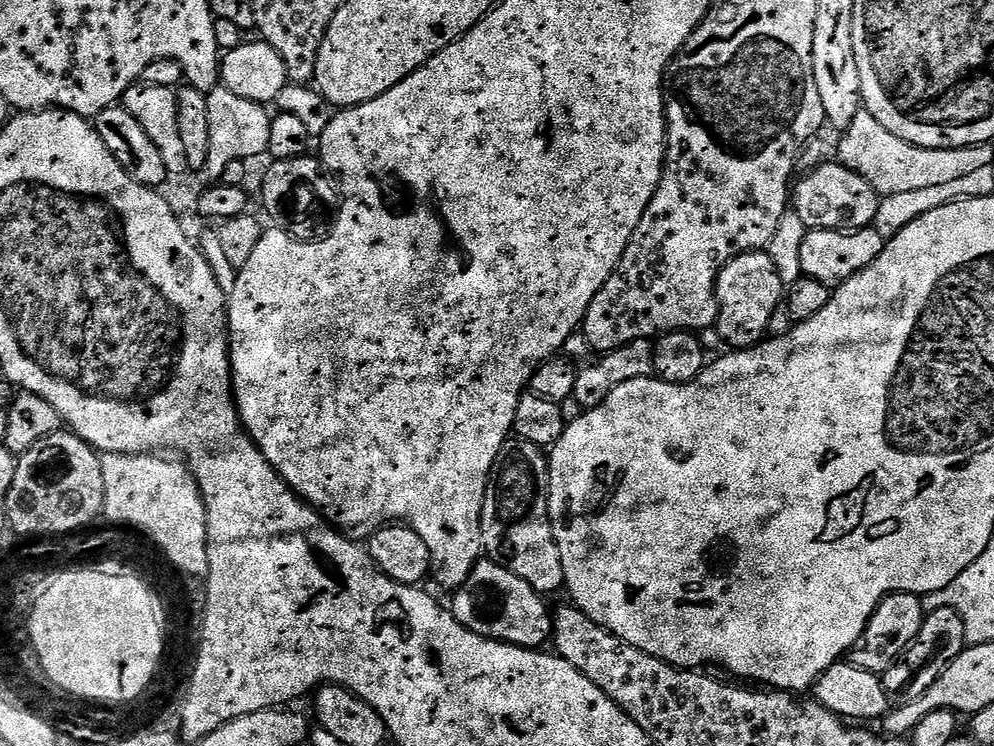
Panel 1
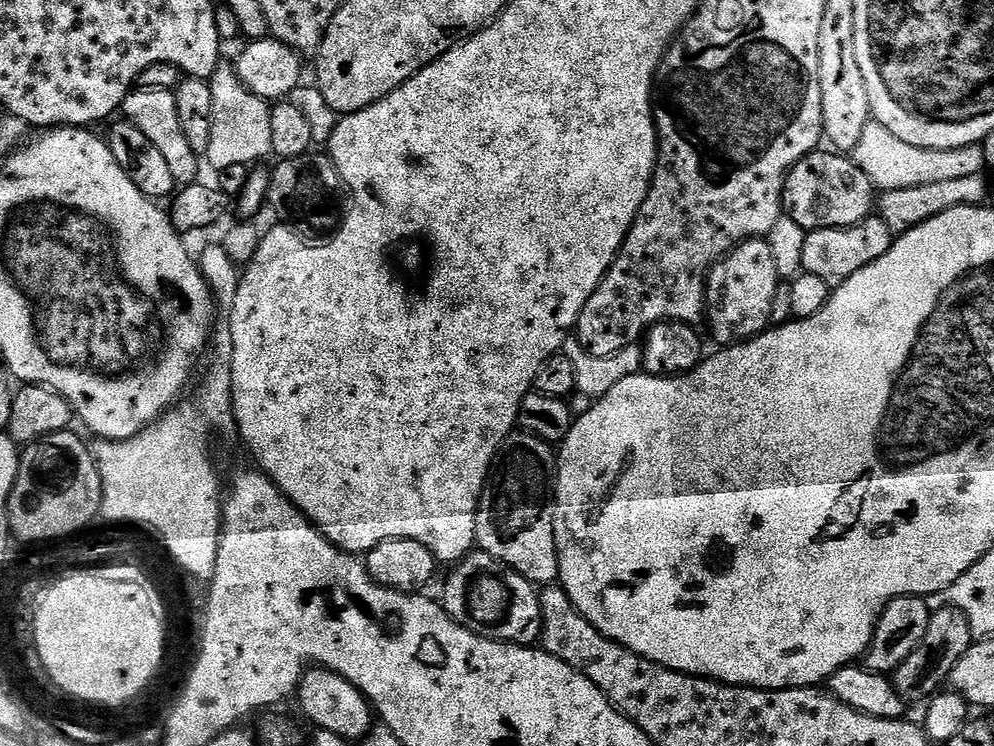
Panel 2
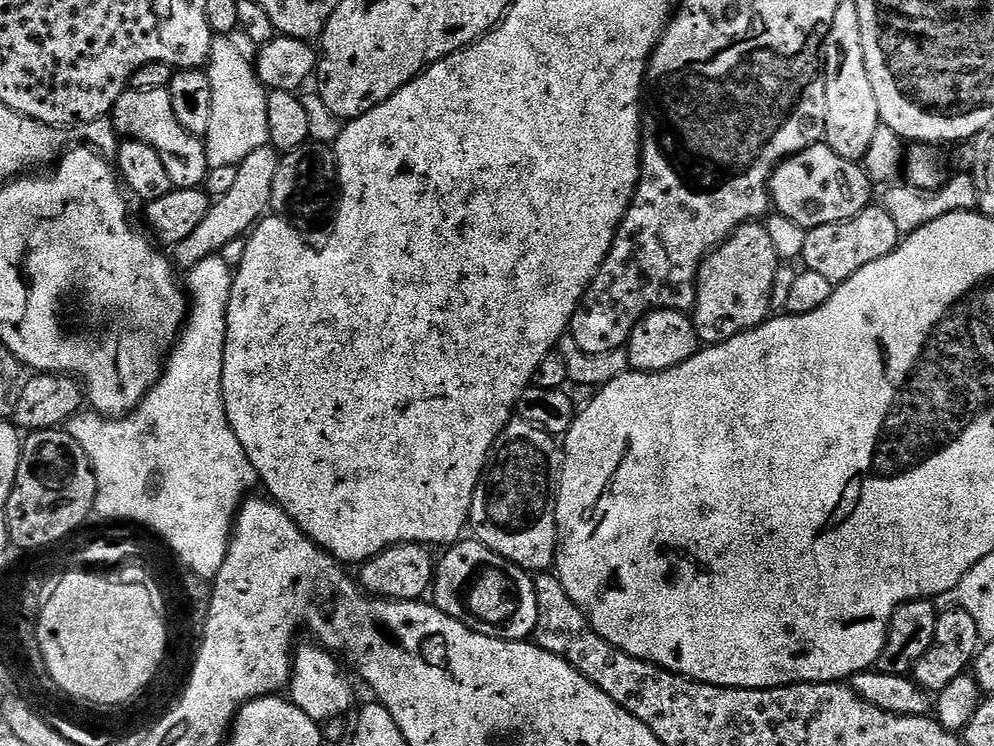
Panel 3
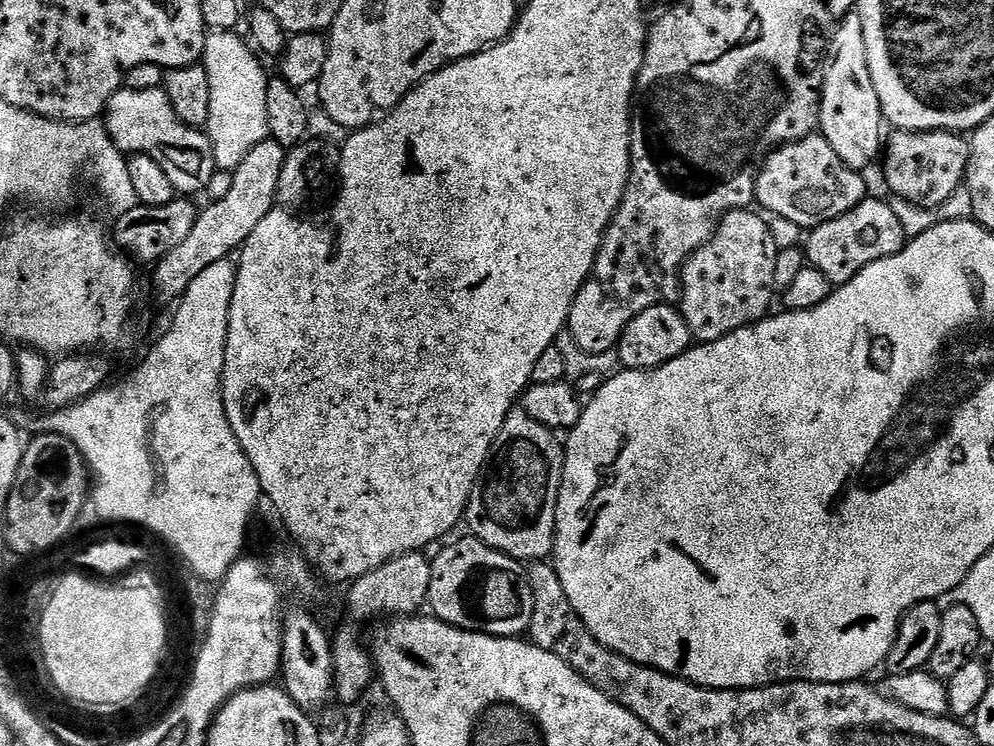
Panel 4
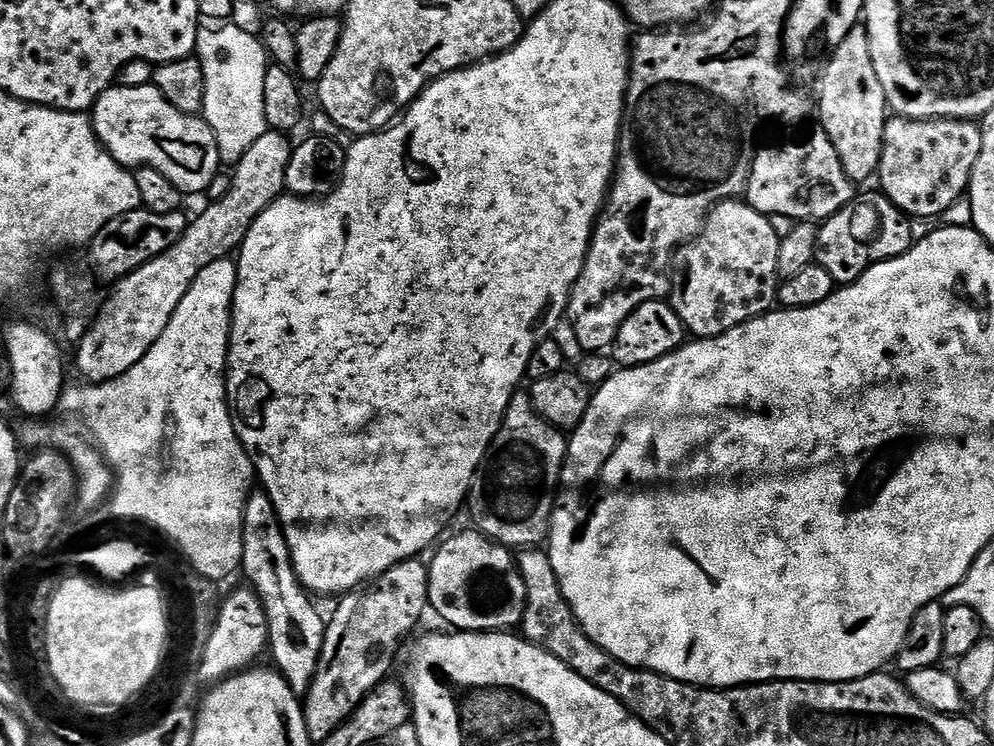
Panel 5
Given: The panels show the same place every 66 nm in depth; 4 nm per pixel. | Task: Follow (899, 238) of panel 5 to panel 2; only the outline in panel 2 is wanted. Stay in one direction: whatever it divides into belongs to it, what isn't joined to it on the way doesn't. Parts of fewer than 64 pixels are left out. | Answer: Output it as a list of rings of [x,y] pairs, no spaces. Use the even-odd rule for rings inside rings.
[[[879,214],[867,216],[849,228],[815,228],[807,233],[805,246],[802,247],[801,269],[822,278],[822,282],[833,286],[841,284],[846,278],[858,274],[870,262],[878,262],[886,250],[890,250],[894,234]]]

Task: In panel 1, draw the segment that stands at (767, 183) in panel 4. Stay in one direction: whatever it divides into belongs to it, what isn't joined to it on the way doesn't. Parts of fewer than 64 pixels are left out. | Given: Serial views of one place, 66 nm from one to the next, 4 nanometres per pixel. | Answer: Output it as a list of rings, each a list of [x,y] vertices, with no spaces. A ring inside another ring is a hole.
[[[839,162],[820,164],[813,172],[795,181],[790,192],[790,208],[796,212],[808,230],[813,228],[835,228],[855,230],[871,228],[876,222],[876,211],[880,205],[878,193],[854,170]]]

